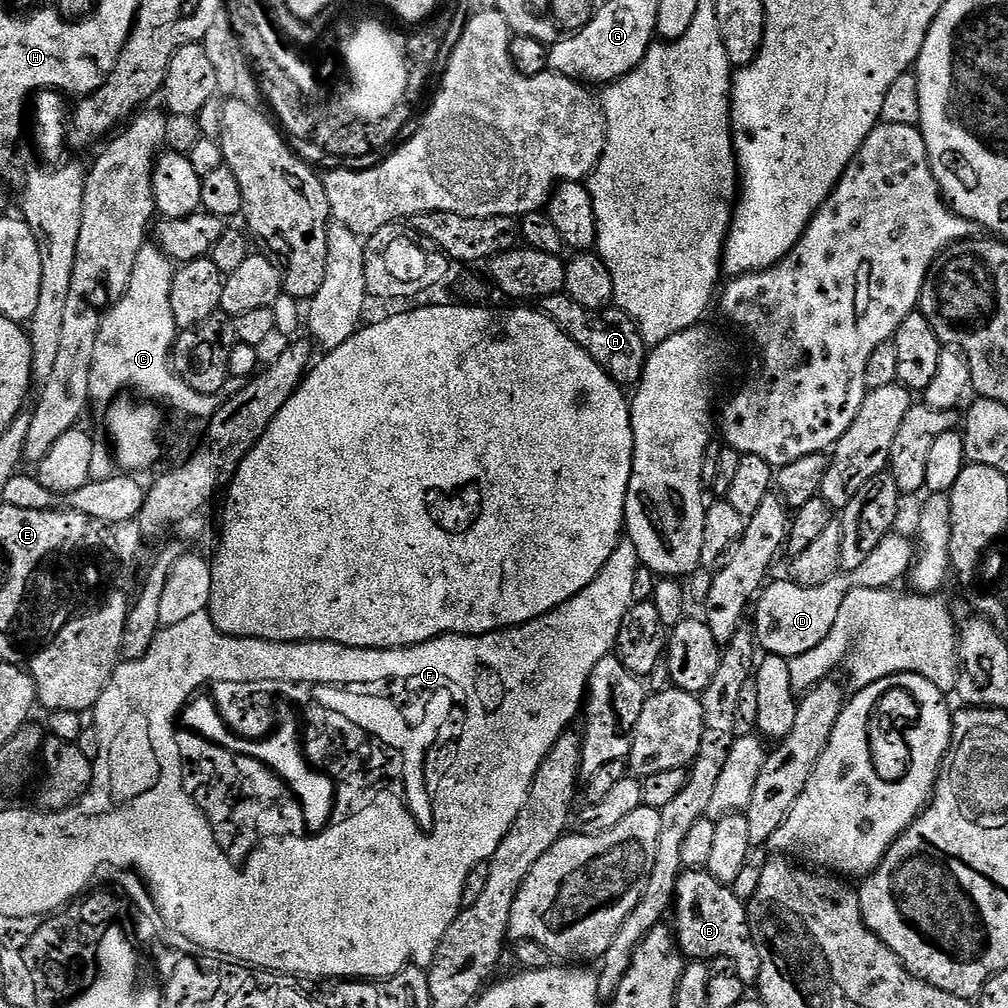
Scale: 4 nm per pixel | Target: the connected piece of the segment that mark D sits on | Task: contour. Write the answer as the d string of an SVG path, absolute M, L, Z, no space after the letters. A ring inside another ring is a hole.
M891 532L886 538L878 544L878 548L870 554L866 561L858 566L857 570L848 573L840 573L834 578L830 578L825 585L816 586L814 588L800 587L789 579L784 578L778 582L771 581L757 597L754 609L756 614L754 622L752 622L753 631L756 634L757 645L769 655L781 656L784 659L792 659L795 656L801 656L808 653L816 645L823 642L830 630L837 621L838 611L841 610L841 604L845 601L845 595L852 592L853 588L858 589L880 589L891 587L892 584L900 578L907 577L914 563L916 548L911 542L898 535L898 532Z

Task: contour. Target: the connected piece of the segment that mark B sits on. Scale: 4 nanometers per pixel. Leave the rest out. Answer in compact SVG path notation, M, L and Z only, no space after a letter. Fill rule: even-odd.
M684 870L680 873L680 880L676 883L676 899L674 901L674 935L678 941L678 948L685 957L696 962L711 962L720 957L729 959L733 963L733 971L745 986L752 986L760 979L760 959L758 946L754 946L754 938L750 934L748 925L748 910L745 901L739 900L732 893L727 884L720 884L707 870Z

